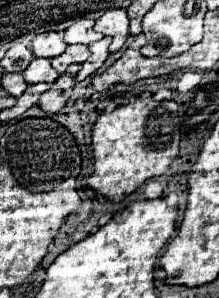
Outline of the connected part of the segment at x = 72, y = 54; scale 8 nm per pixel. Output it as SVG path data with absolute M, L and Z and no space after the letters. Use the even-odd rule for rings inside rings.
M68 46L60 56L56 56L56 60L52 60L52 66L54 66L54 70L58 72L58 74L62 74L70 64L74 64L74 62L78 62L78 64L82 64L82 62L86 62L88 60L88 56L90 56L90 50L88 50L88 46Z

